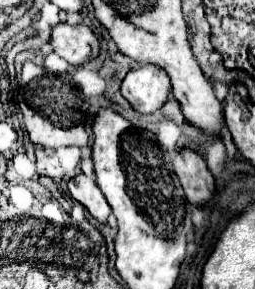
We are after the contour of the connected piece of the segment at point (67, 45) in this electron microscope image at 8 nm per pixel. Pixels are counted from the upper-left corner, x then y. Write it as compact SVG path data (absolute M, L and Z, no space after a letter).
M59 24L51 32L53 50L69 64L79 66L99 56L99 40L85 24Z

